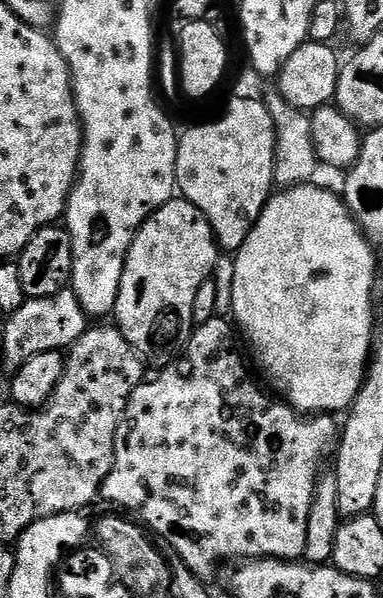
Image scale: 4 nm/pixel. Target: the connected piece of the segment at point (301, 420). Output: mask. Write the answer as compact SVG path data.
M214 318L196 325L183 351L176 359L169 362L174 362L174 364L166 363L164 365L166 368L154 380L152 377L135 390L135 394L129 399L125 416L117 431L113 469L111 474L107 474L101 487L101 496L104 499L107 498L111 503L118 504L119 507L126 508L129 512L134 512L138 517L133 516L154 537L162 536L177 551L178 558L185 563L184 567L202 582L209 582L213 576L213 567L220 560L238 559L237 561L248 562L272 558L286 562L297 562L304 557L307 546L307 514L311 514L311 502L317 489L319 473L322 471L322 469L320 470L321 459L324 458L325 451L329 447L332 449L339 439L339 424L333 421L336 419L332 415L317 414L310 418L308 415L298 412L296 408L292 408L284 399L274 398L268 391L265 393L253 381L253 376L249 373L249 368L245 365L240 350L237 349L239 336L234 325L228 319L226 319L227 321L221 319Z

